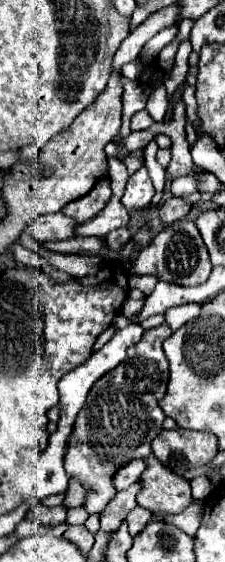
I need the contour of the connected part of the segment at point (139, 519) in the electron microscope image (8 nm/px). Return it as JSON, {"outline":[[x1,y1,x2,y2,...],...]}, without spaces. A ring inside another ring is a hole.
{"outline":[[136,506,136,508,128,514,128,518,126,518,126,524,128,524,128,528,130,528,130,534,136,536,140,530,144,530,144,526,146,526,152,518,154,518,154,516,152,516,150,510,146,510,146,508,142,508,142,506]]}

